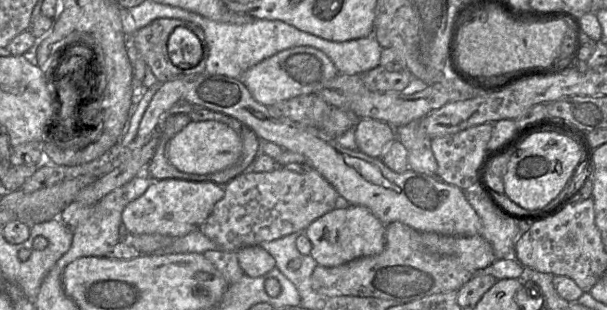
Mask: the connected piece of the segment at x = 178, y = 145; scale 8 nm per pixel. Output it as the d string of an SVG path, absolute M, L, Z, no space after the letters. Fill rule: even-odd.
M191 121L167 143L168 162L179 171L190 174L211 174L233 165L242 151L239 135L229 126L217 121Z

